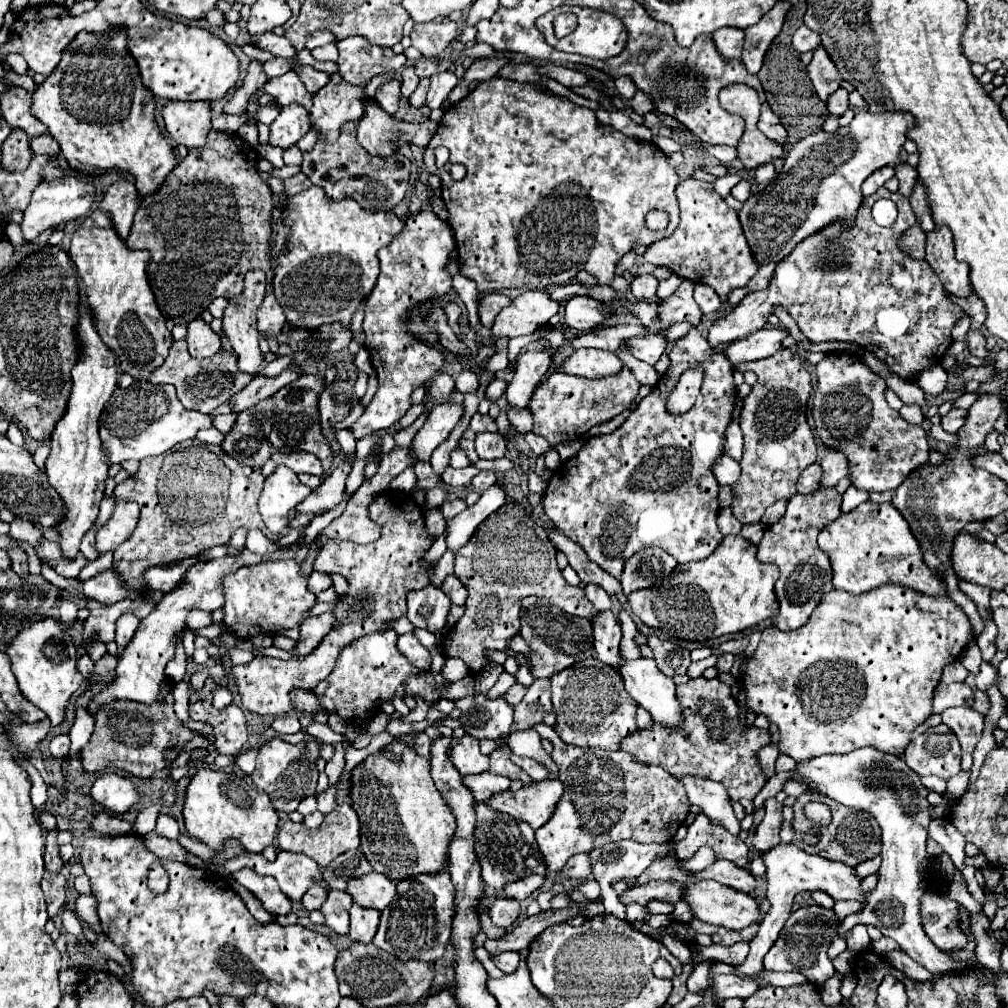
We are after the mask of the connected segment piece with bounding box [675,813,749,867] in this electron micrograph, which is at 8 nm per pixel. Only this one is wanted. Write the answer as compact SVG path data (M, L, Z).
M699 813L687 829L687 837L675 843L675 855L679 859L691 859L703 845L711 847L717 859L733 861L737 867L745 867L749 863L747 845L739 841L739 837L727 833L727 829L711 825L709 819L703 813Z

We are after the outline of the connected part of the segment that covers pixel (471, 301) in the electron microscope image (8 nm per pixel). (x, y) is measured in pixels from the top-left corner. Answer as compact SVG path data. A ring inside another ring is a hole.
M457 273L457 275L453 277L453 289L459 293L461 301L463 301L465 307L467 307L467 313L469 313L468 322L471 329L473 329L473 331L480 330L483 326L479 321L479 297L477 297L477 287L475 287L475 283L471 283L467 277L463 277L461 273Z

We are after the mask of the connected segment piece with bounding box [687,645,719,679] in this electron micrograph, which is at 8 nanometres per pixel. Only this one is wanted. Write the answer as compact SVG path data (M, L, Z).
M717 645L712 647L712 654L706 660L692 662L687 669L687 675L690 679L702 676L705 669L715 667L719 654L717 653Z

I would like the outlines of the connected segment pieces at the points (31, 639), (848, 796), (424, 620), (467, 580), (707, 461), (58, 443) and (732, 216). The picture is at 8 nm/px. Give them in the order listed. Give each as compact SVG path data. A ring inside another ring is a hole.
M43 619L23 629L7 649L13 673L25 699L37 705L57 727L65 719L65 709L71 695L81 687L83 677L77 673L77 651L69 633L55 619Z
M863 747L847 755L823 755L811 761L803 761L795 767L793 779L805 779L811 791L819 789L819 793L839 801L845 807L869 811L883 829L883 863L879 869L879 883L875 891L871 891L865 909L857 915L845 917L837 925L837 933L845 937L847 931L857 923L873 925L885 937L895 939L911 959L921 963L933 975L977 975L981 983L995 983L998 979L997 973L983 965L967 965L955 961L947 953L939 951L923 931L919 903L925 893L925 881L919 875L919 865L923 857L927 857L923 845L927 841L927 827L931 823L931 817L927 803L929 791L921 785L919 775L911 773L905 761L897 755Z
M435 585L407 593L407 617L415 627L431 633L441 631L447 623L449 609L451 601L447 601L447 595Z
M507 503L499 511L489 515L477 527L477 533L471 537L471 541L455 553L453 573L465 585L469 597L463 617L453 625L453 631L449 631L442 641L445 659L463 659L471 673L485 669L491 663L485 651L505 651L509 649L509 641L519 635L521 599L529 595L547 597L565 613L591 619L595 615L595 609L591 609L591 603L587 601L583 589L567 585L557 567L555 553L557 549L547 539L547 533L525 513L521 505ZM503 551L525 551L525 555L511 555L503 559Z
M695 327L685 337L677 339L669 347L667 355L671 359L669 369L653 387L653 391L641 399L639 407L631 411L627 421L609 435L591 437L575 457L563 461L541 497L543 511L553 527L573 543L581 545L587 557L613 577L621 577L625 561L643 547L661 547L679 563L689 563L709 557L723 541L723 535L715 521L719 511L719 483L713 477L711 469L713 463L723 455L723 433L731 423L731 413L737 399L733 365L723 355L723 351L711 349L707 339ZM697 363L703 365L705 379L695 407L681 417L667 415L667 393L671 393L671 389L675 387L679 373Z
M81 305L77 341L81 343L83 357L79 357L73 369L73 391L69 397L67 413L55 425L55 431L51 435L51 453L45 461L47 481L59 493L61 501L67 507L67 513L55 525L55 531L61 537L59 549L63 559L67 561L73 561L79 555L79 543L83 535L95 525L99 515L109 469L99 441L99 413L117 385L115 355L111 353L111 349L101 345L99 333L95 333L95 327L91 325L91 313L87 313L87 305Z
M685 179L679 183L677 201L681 207L681 225L671 237L649 245L643 257L655 267L667 267L685 279L713 287L719 299L727 301L729 291L745 287L759 269L743 237L737 211L733 211L725 199L711 189L709 183L697 179Z

